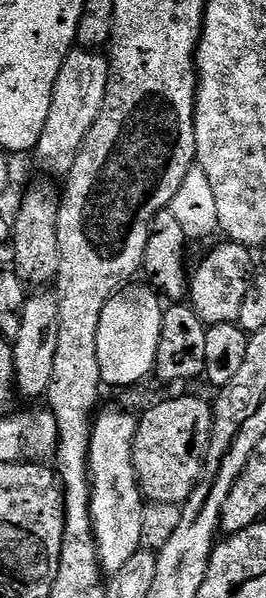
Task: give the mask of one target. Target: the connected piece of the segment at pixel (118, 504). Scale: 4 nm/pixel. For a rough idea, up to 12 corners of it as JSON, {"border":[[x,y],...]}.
{"border":[[101,409],[92,424],[90,516],[100,569],[141,549],[137,415]]}

